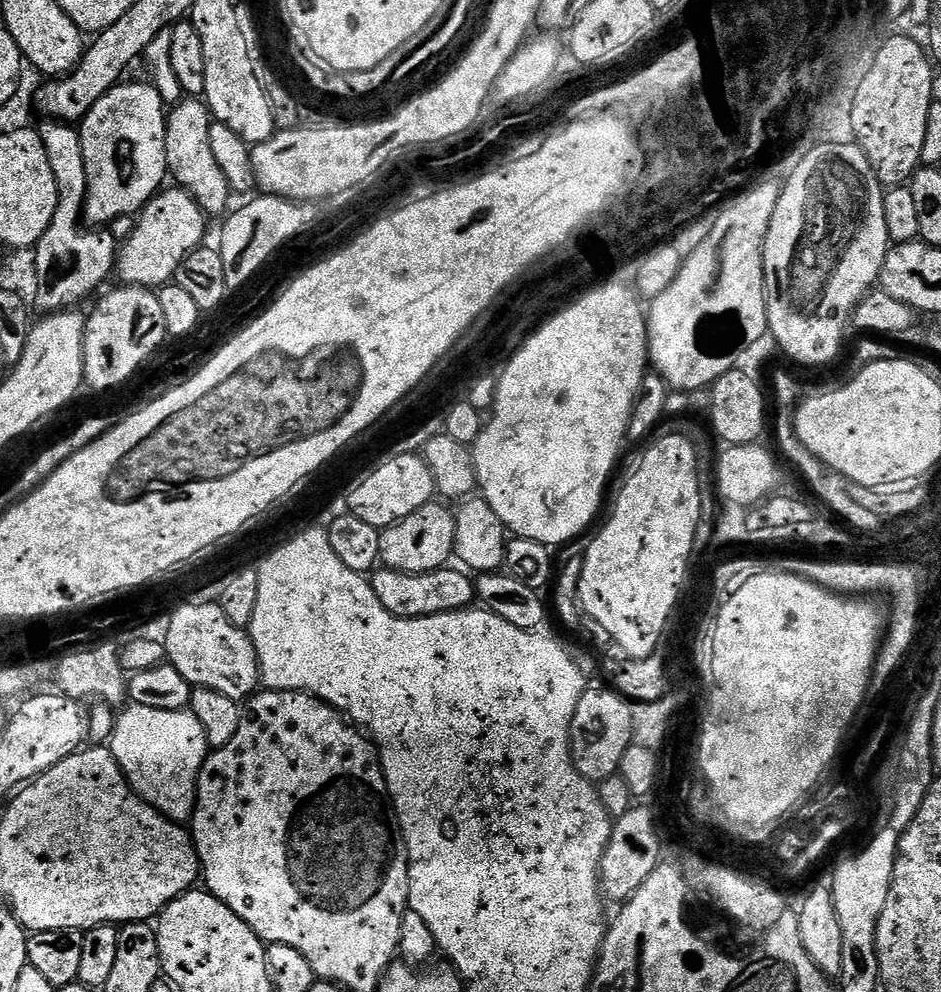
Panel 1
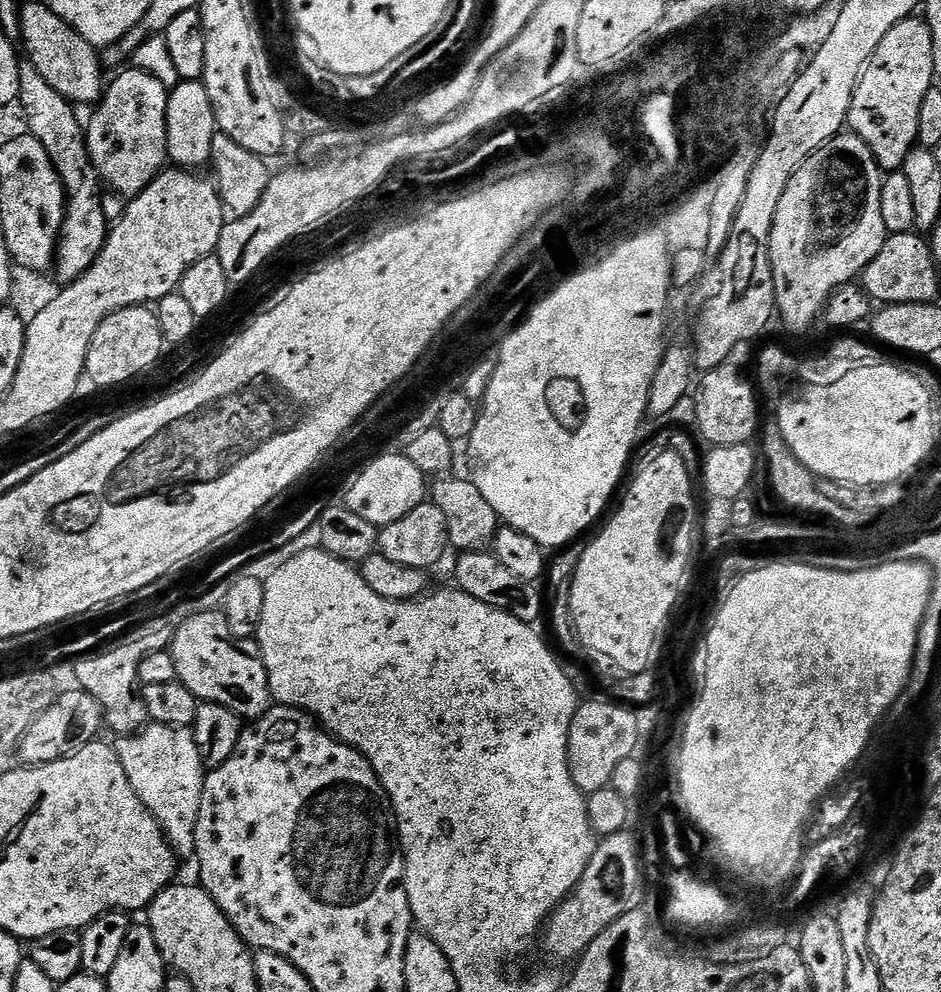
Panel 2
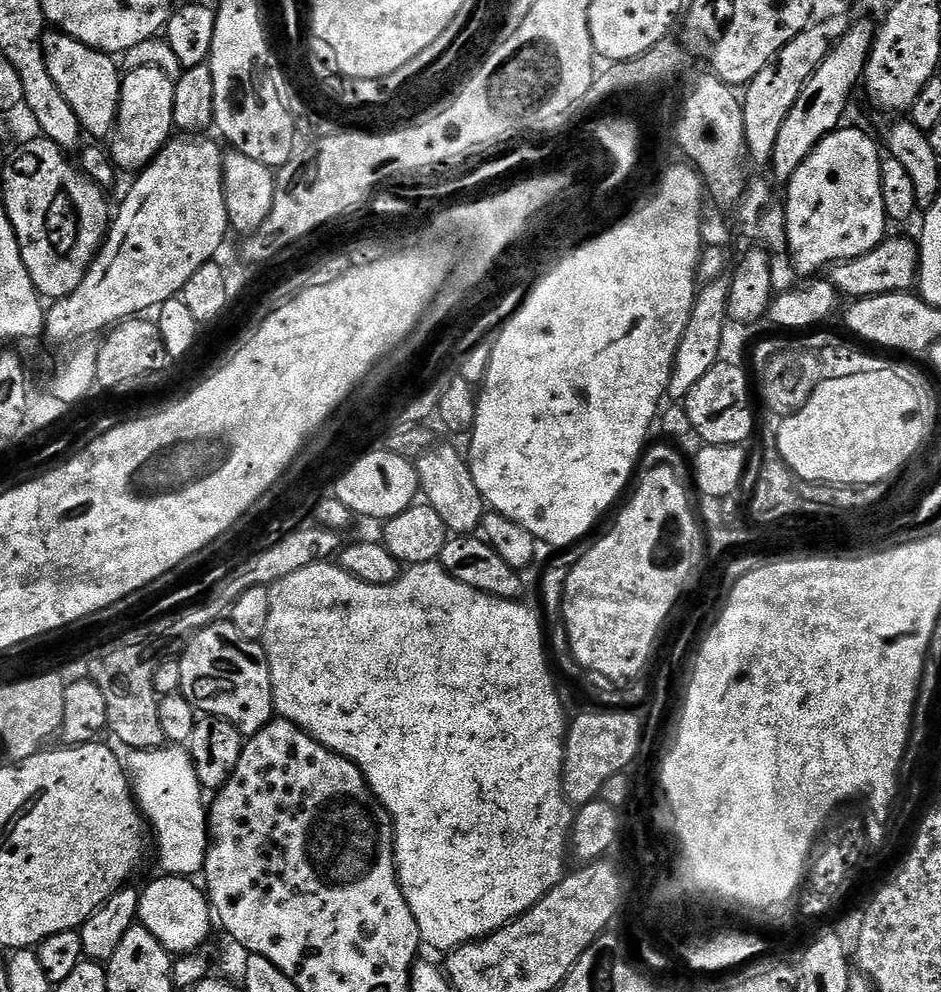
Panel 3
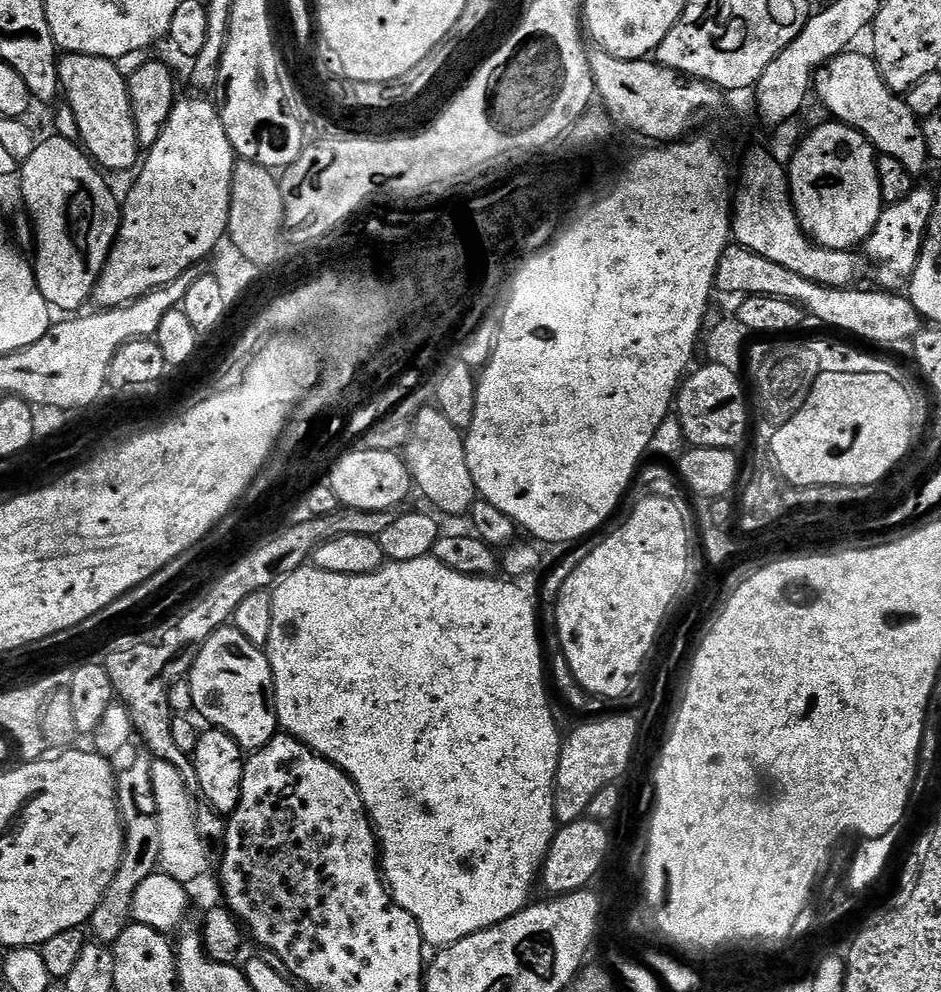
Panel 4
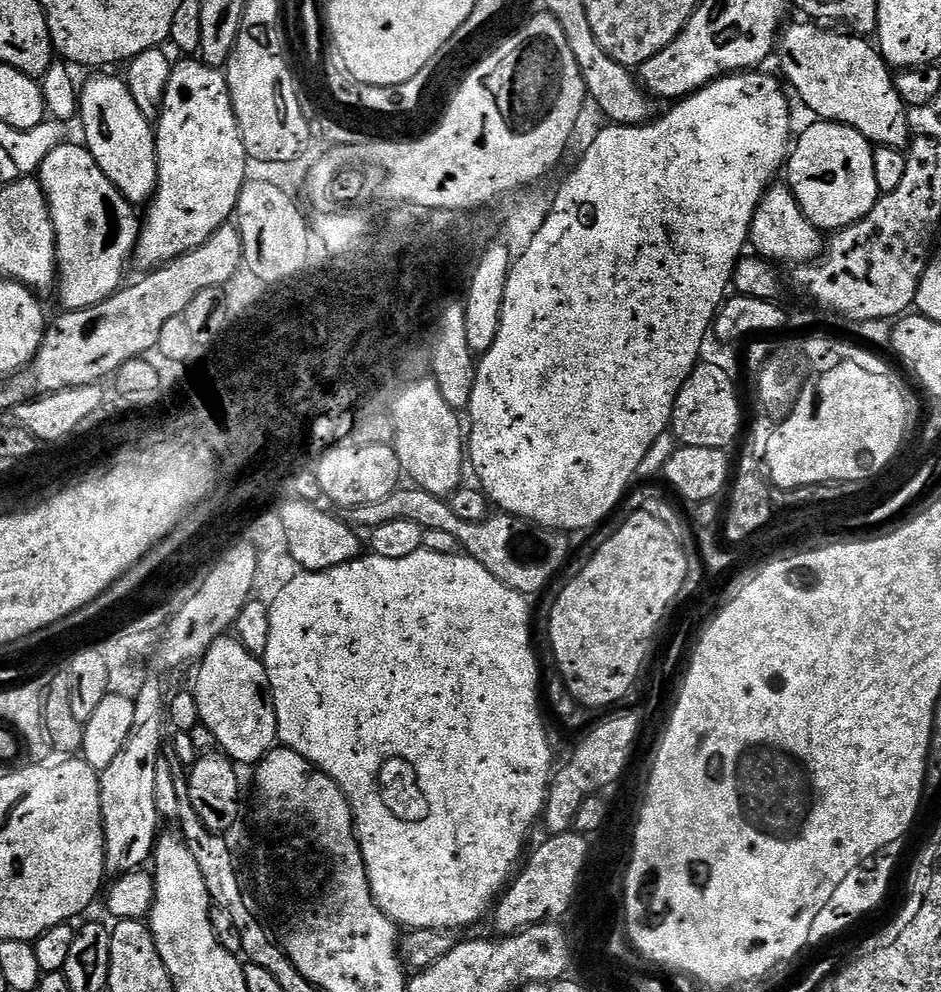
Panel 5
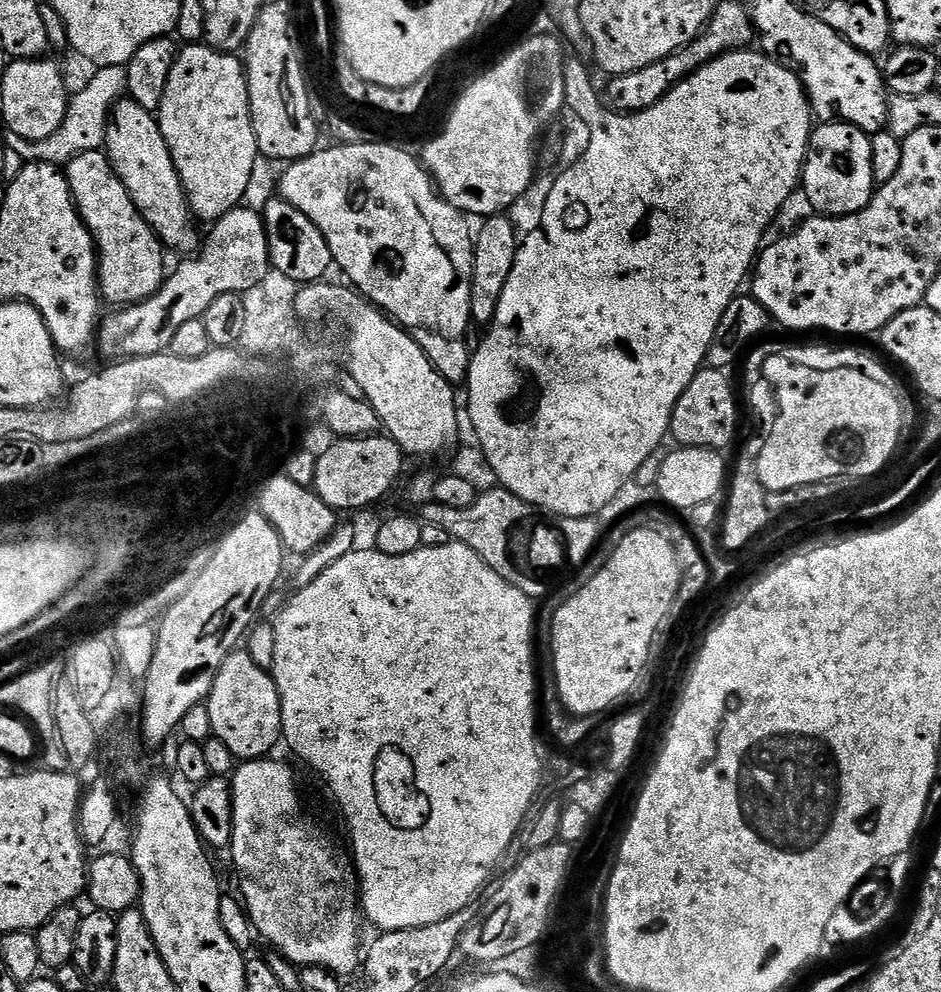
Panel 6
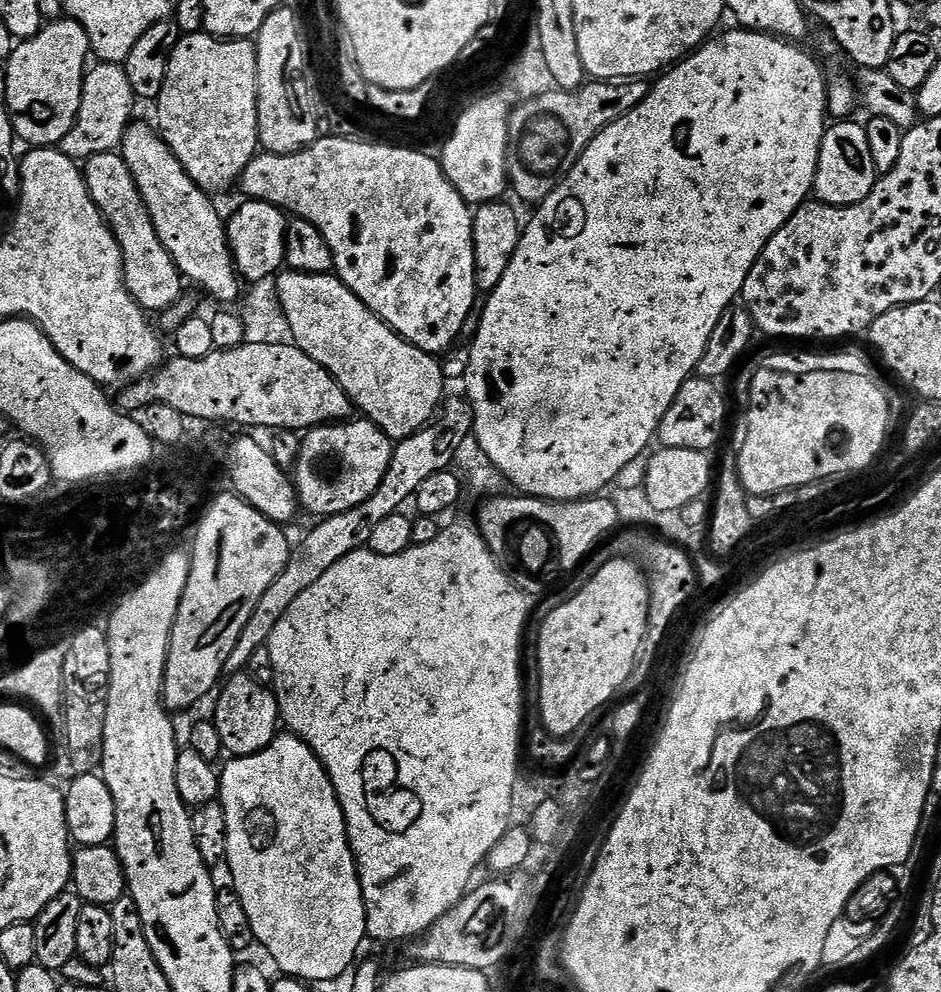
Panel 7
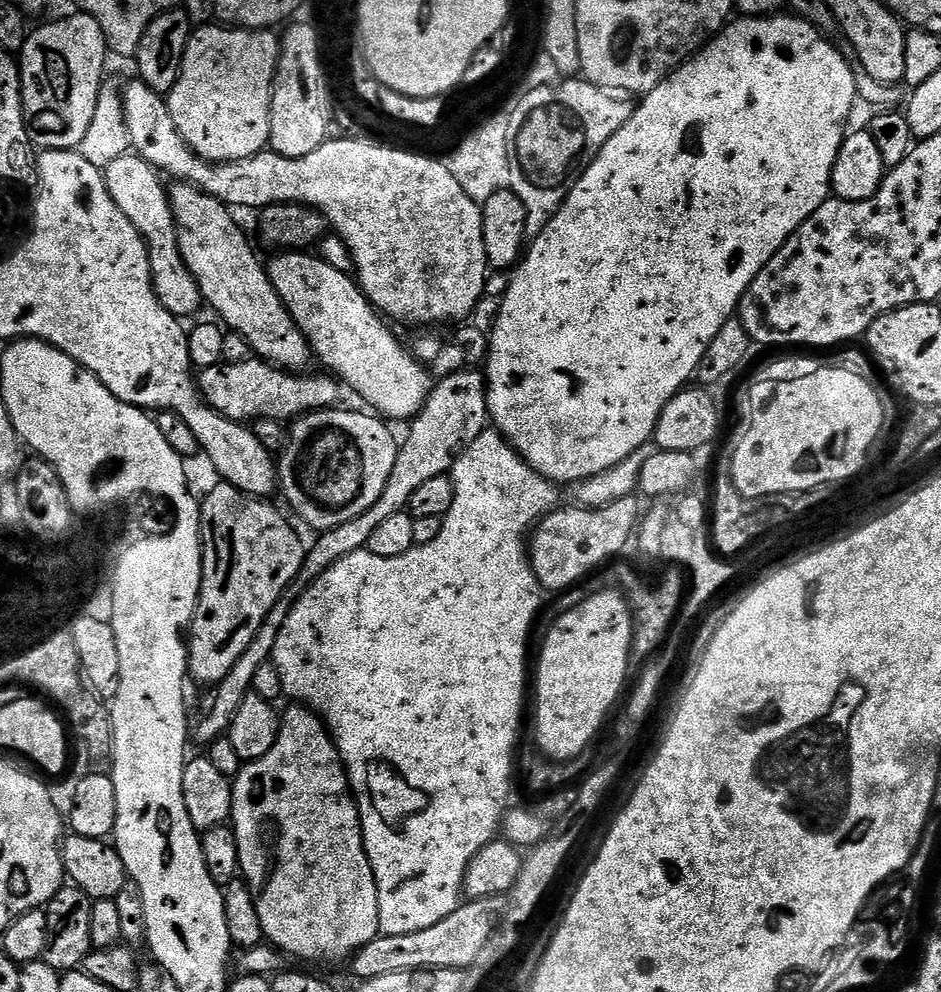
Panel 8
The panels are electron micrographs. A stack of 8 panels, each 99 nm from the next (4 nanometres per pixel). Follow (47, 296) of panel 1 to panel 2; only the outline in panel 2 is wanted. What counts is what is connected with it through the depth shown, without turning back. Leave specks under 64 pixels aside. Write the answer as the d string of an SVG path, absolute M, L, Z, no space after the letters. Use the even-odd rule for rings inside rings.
M27 58L20 61L19 102L28 119L30 135L42 142L42 150L50 154L50 162L64 184L66 211L56 245L54 276L61 285L67 286L87 272L108 241L110 223L103 214L100 171L90 158L86 128L76 117L77 109L72 101L62 98L62 94L58 94L58 90L54 90L38 70L34 70Z

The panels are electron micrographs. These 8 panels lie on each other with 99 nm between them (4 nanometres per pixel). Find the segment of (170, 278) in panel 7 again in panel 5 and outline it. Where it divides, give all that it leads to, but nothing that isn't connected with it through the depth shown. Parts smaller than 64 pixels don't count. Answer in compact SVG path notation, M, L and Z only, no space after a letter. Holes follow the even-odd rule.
M83 143L60 144L46 156L38 173L40 185L44 188L44 197L48 199L48 209L56 231L56 254L58 257L58 280L64 284L64 305L68 310L89 308L106 302L116 295L125 283L124 271L128 268L128 259L133 259L136 243L140 241L141 217L136 217L137 209L102 174L102 166L94 162Z

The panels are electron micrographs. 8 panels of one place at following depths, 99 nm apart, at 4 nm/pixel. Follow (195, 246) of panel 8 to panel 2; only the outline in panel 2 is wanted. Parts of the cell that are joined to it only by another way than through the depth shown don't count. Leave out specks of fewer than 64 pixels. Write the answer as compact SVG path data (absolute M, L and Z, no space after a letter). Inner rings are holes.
M39 2L25 3L20 9L20 40L23 55L62 94L62 98L72 101L73 105L95 105L106 91L106 79L100 69L101 53L93 48L82 34L78 34L54 10L42 6Z

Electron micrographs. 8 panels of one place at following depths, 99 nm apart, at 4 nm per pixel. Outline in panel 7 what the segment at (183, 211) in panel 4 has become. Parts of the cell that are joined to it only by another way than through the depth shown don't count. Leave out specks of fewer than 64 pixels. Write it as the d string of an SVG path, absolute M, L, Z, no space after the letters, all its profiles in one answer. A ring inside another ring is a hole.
M207 32L181 35L168 58L168 73L162 94L155 100L158 131L182 162L186 174L204 192L217 194L237 187L240 175L250 166L260 148L258 130L258 54L251 39L222 40Z

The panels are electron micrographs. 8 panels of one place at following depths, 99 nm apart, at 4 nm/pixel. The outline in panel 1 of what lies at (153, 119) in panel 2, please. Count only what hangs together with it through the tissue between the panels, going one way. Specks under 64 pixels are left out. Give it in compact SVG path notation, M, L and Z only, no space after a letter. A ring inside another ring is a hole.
M121 82L98 98L84 115L78 131L88 179L83 219L89 225L108 226L123 216L135 217L165 187L170 176L166 162L166 124L166 107L152 82Z

